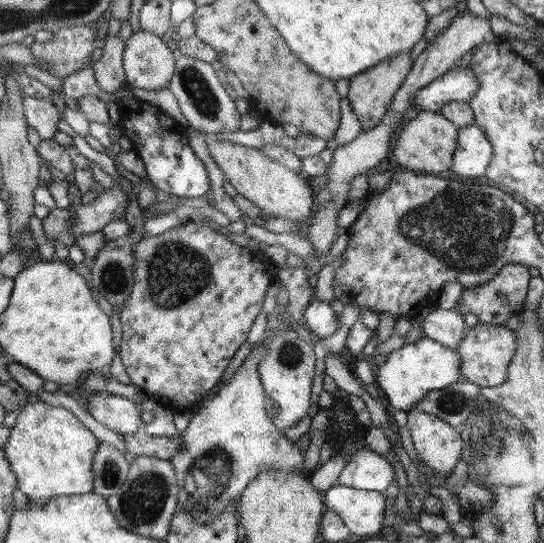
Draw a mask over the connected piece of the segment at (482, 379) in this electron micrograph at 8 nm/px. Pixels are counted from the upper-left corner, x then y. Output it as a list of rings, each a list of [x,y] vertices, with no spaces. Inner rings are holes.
[[[471,322],[468,334],[456,346],[456,353],[462,361],[462,375],[465,380],[479,387],[500,386],[508,376],[510,360],[514,358],[518,348],[516,331],[508,324],[493,325],[490,323]]]

